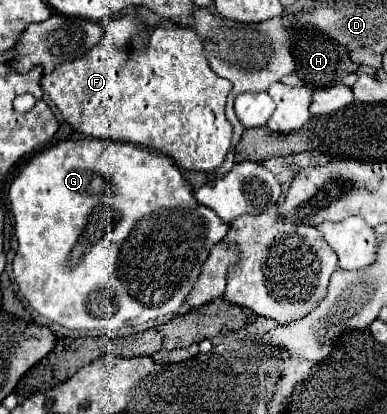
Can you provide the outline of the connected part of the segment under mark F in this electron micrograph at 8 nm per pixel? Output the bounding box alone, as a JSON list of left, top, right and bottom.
[42,27,232,171]

